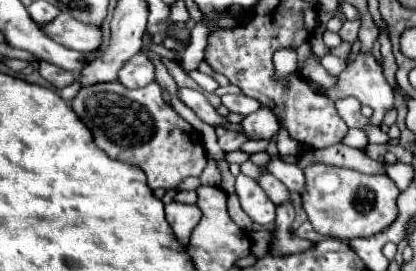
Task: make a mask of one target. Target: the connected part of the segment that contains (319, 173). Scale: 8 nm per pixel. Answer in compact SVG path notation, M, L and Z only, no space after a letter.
M314 163L306 169L308 191L302 195L304 211L314 231L334 239L372 237L388 229L398 217L396 197L398 187L388 175L364 175L348 167L336 167L326 163Z

